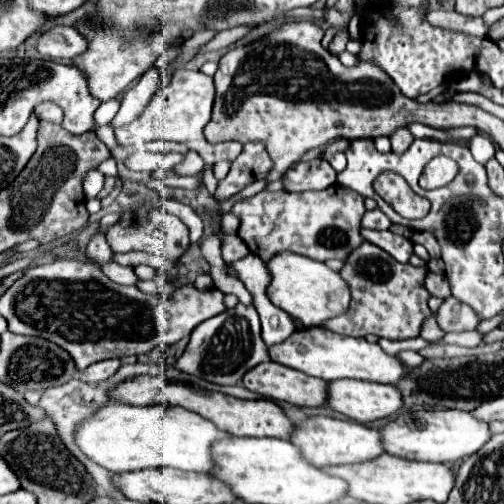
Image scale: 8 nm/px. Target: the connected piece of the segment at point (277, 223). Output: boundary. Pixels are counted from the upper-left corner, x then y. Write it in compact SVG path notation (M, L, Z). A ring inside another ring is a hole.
M340 184L328 186L320 192L268 192L238 202L232 212L242 220L238 236L246 242L252 254L264 262L282 250L308 256L312 260L348 258L354 246L360 246L360 220L366 212L364 198Z

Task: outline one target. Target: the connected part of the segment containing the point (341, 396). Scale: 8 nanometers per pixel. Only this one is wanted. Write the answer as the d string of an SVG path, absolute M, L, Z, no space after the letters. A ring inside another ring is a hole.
M338 379L328 382L328 408L356 422L372 422L394 414L402 406L400 392L390 384Z

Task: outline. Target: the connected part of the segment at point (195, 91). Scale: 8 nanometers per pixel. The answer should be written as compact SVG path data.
M180 68L174 72L172 84L166 88L160 88L152 96L152 100L144 108L144 112L134 122L114 130L116 142L120 146L128 146L128 144L132 146L132 144L144 144L144 142L152 142L152 140L172 140L172 142L186 144L188 150L196 150L208 166L212 166L220 160L234 160L240 154L242 144L240 146L212 146L206 142L206 138L202 134L204 126L210 120L214 98L216 98L216 88L214 88L212 76L206 76L200 70Z

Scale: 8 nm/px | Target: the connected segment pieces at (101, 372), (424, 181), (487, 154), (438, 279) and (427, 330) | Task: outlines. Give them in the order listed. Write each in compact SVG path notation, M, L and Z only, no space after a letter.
M116 358L102 360L102 362L96 362L96 364L88 366L88 368L82 372L82 380L84 380L84 382L90 382L90 384L98 384L98 382L110 378L118 368L120 368L120 360L116 360Z
M438 156L428 162L424 176L420 176L420 186L426 190L446 186L456 176L456 170L458 170L458 166L456 166L456 162L452 162L452 158Z
M476 134L470 140L470 152L472 152L474 160L478 160L480 164L486 164L488 160L494 158L494 144L488 138L484 138L482 134Z
M430 272L428 278L426 278L426 288L432 296L438 296L438 298L448 298L452 292L450 292L450 282L446 276L442 274L434 274Z
M432 314L430 318L426 318L426 320L424 320L422 330L420 330L420 336L422 336L424 340L430 340L430 342L440 340L440 338L444 336L444 330L438 326L438 322L436 322L436 316L434 316L434 314Z

